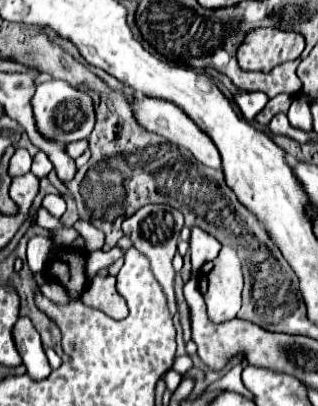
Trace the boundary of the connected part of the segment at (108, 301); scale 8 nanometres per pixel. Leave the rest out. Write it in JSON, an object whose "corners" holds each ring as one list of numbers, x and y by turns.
{"corners":[[94,276,82,294,82,302,90,308,102,310,114,320,122,320,126,318,128,308,126,308,124,298,116,292,114,284,116,284,114,276,106,276,106,278]]}

